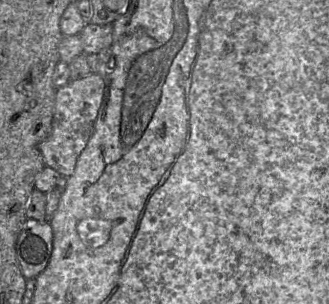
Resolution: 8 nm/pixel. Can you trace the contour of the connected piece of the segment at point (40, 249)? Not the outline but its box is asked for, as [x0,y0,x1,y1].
[16,219,53,280]

